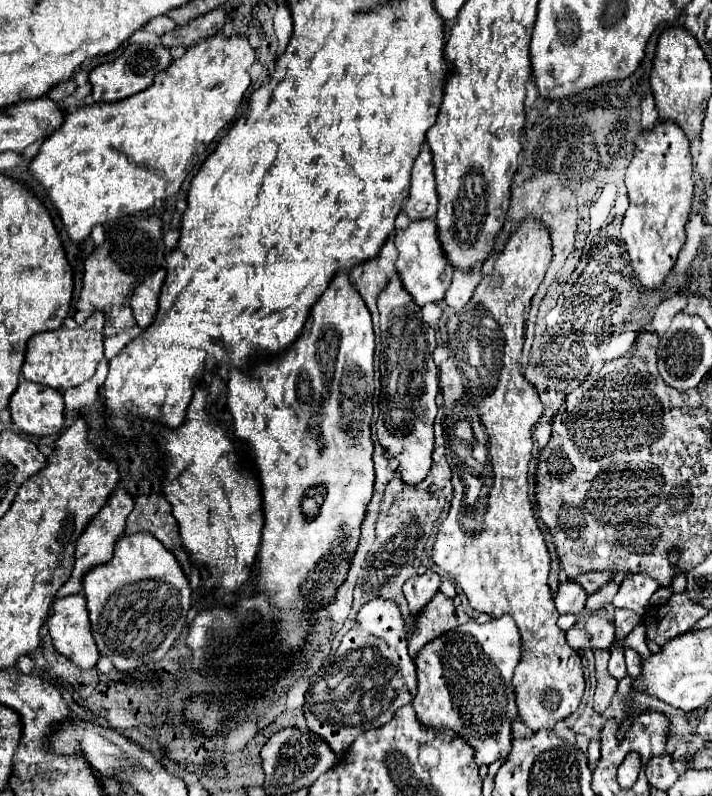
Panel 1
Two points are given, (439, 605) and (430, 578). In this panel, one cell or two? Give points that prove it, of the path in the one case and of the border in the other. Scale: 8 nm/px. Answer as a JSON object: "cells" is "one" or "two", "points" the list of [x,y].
{"cells":"two","points":[[413,616],[417,616],[419,612],[422,612],[422,609],[430,602],[430,599],[439,592]]}

